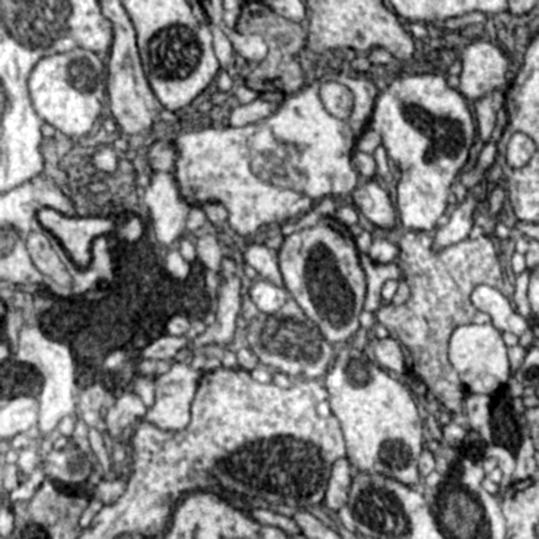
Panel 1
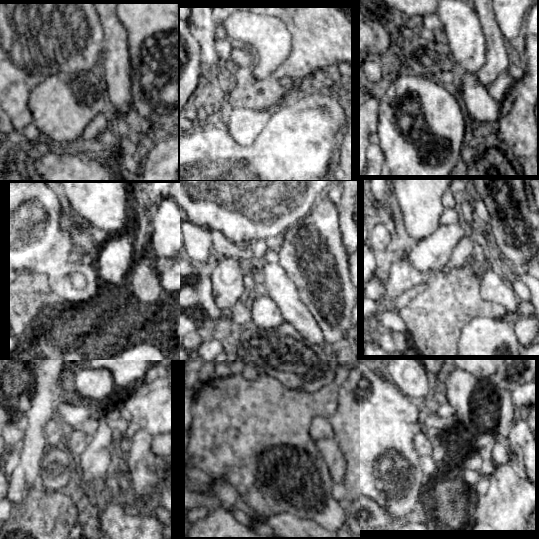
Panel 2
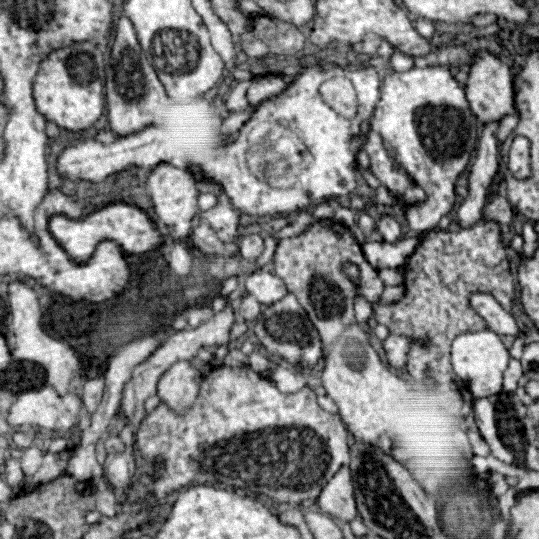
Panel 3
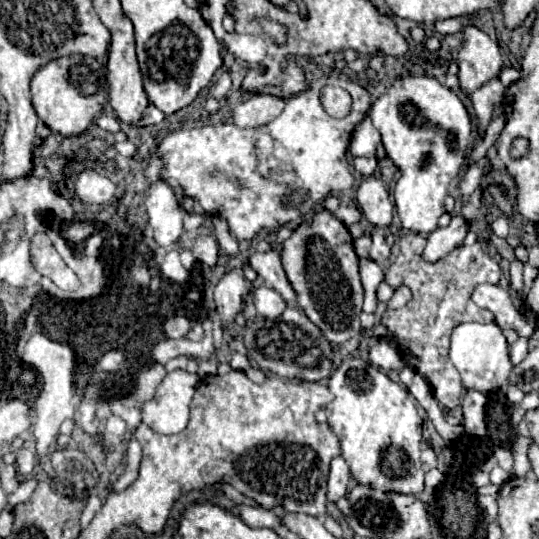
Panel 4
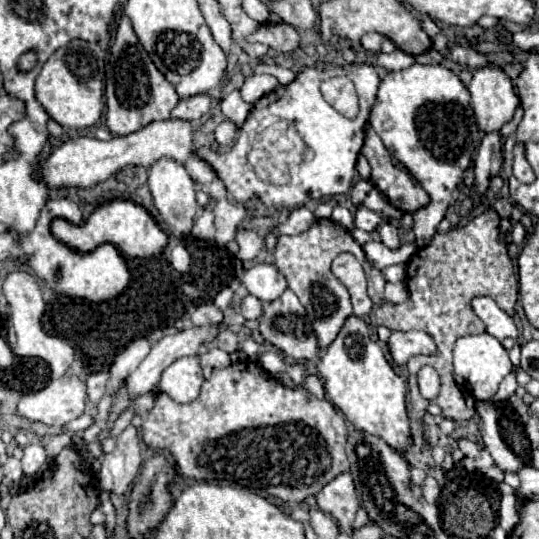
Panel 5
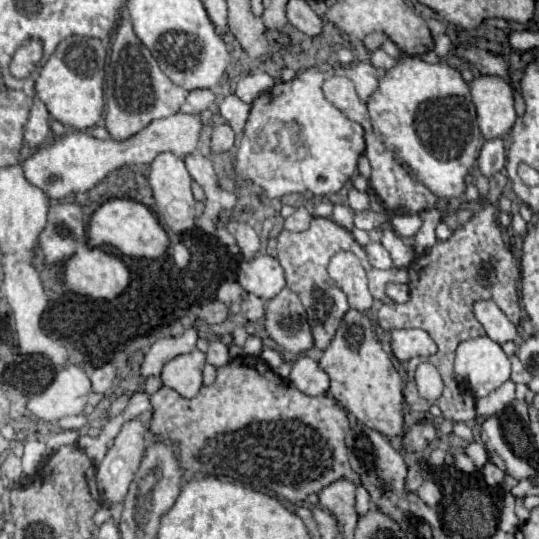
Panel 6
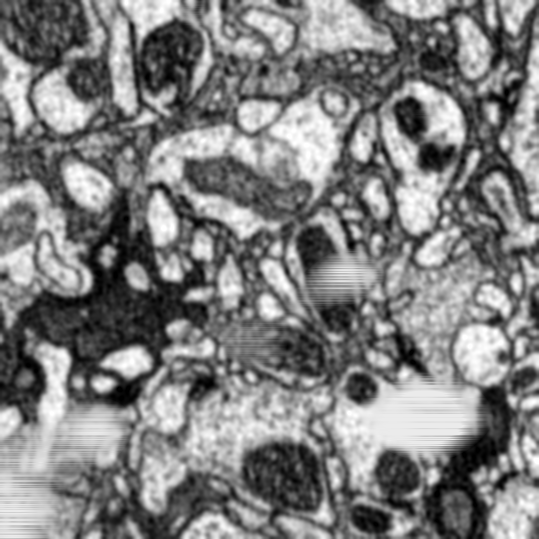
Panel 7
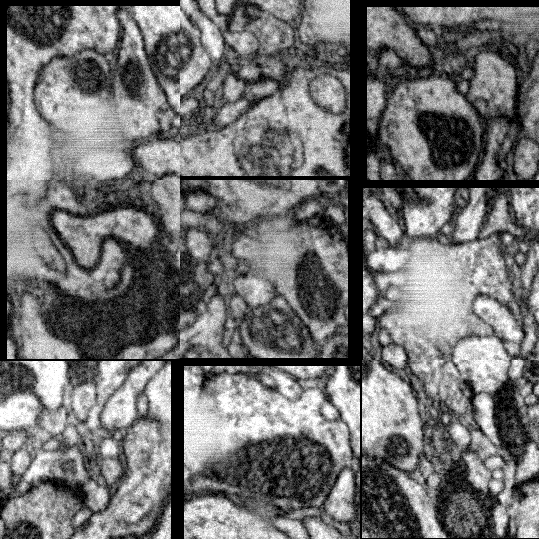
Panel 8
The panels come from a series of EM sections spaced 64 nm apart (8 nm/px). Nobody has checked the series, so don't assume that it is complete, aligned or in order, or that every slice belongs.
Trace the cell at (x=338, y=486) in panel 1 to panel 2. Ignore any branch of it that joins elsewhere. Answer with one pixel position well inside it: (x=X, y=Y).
(x=329, y=448)

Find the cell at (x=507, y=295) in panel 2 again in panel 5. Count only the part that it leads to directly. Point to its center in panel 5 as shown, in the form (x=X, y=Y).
(x=499, y=324)

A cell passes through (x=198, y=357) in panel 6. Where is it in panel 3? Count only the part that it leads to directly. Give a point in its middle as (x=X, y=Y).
(x=179, y=387)

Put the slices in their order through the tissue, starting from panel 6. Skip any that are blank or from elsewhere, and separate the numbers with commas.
6, 5, 3, 8, 1, 4, 7, 2

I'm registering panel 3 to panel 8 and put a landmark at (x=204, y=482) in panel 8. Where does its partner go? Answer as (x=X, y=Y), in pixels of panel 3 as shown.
(x=200, y=476)

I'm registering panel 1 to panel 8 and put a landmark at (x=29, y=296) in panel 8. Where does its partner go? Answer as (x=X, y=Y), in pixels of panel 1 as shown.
(x=23, y=297)

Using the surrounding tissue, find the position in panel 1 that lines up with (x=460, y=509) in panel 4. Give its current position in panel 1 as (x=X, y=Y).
(x=460, y=509)

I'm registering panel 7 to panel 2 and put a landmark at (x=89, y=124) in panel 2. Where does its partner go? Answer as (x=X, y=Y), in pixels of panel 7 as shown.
(x=91, y=121)

